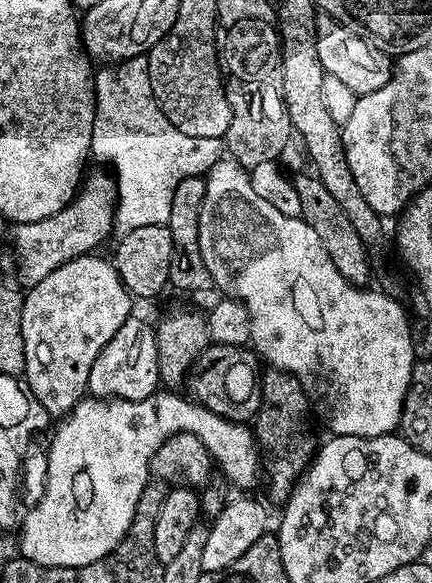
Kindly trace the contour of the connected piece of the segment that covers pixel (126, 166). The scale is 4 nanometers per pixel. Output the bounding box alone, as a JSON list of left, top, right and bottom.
[90,55,226,233]

